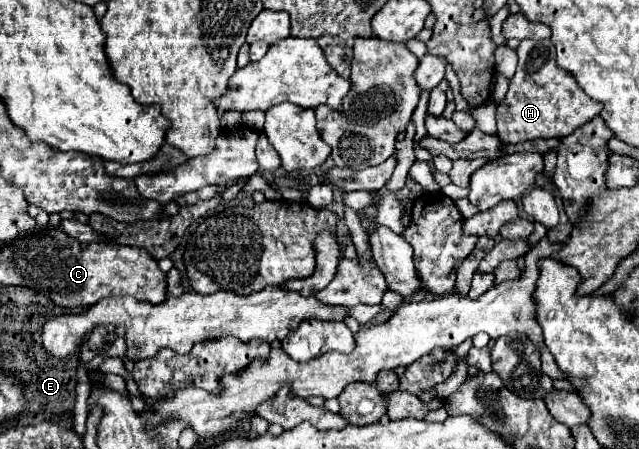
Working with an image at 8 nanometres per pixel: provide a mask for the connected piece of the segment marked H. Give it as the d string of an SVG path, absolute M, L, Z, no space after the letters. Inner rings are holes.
M523 39L517 55L517 73L511 79L505 99L497 105L497 137L503 143L565 137L601 113L601 105L583 93L575 77L557 67L551 39Z

